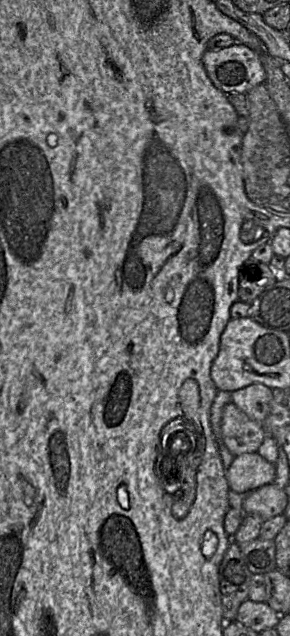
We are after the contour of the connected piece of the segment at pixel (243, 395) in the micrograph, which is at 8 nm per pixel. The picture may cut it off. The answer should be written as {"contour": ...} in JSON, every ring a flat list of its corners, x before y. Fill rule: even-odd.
{"contour":[[254,383,231,392,231,403,244,412,251,420,263,425,272,399,272,389]]}

